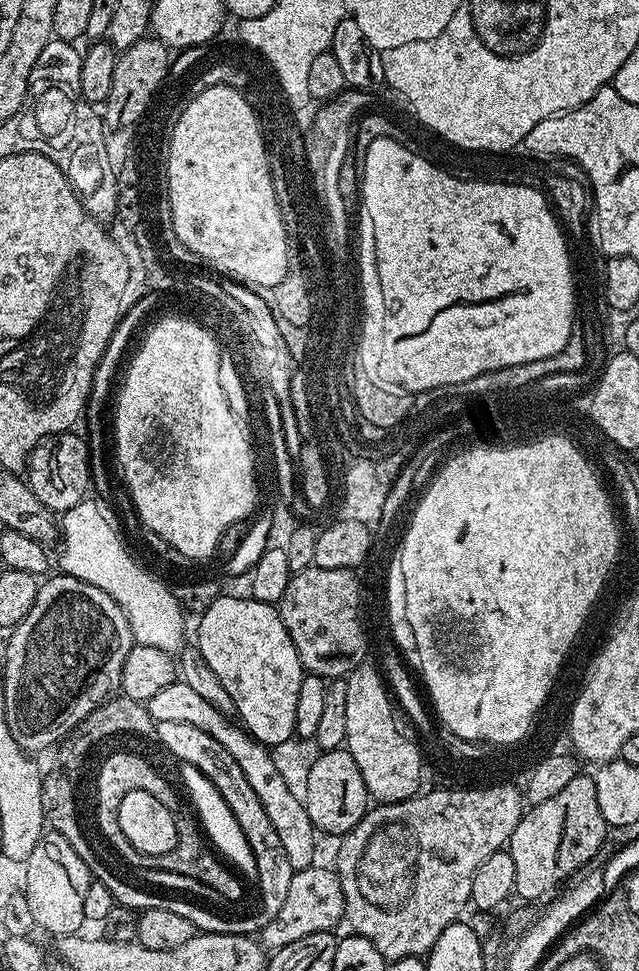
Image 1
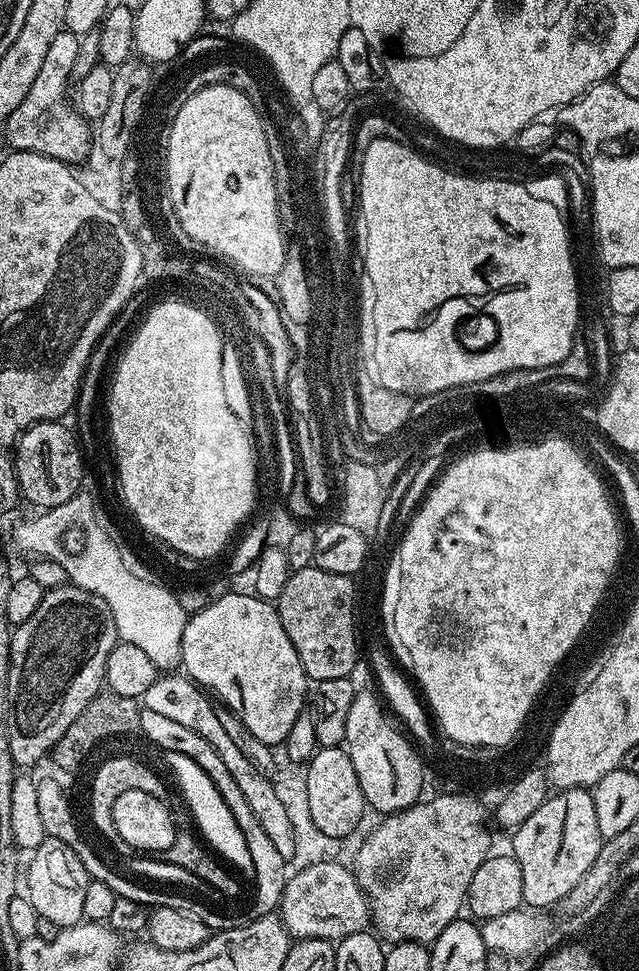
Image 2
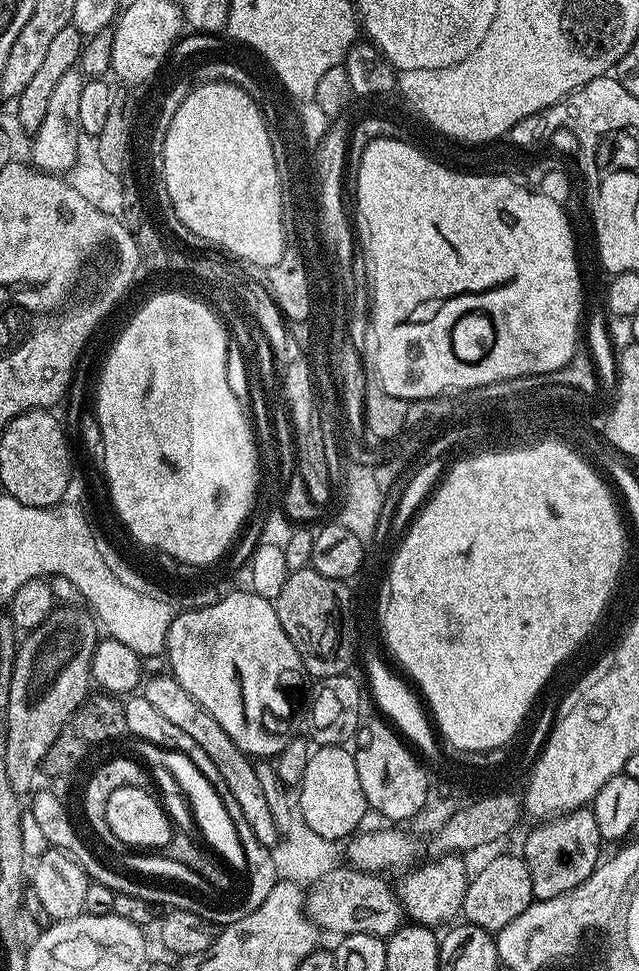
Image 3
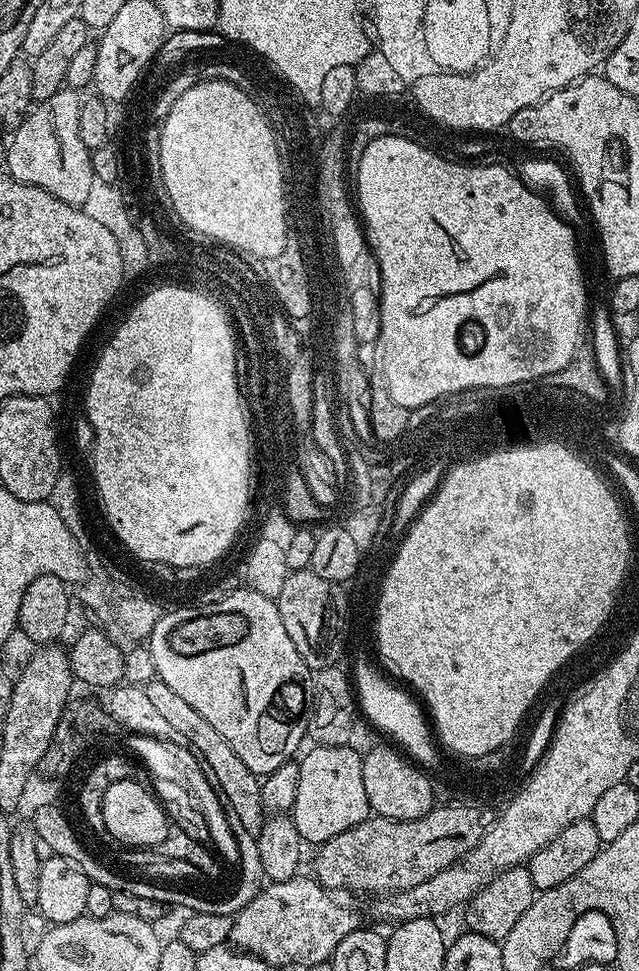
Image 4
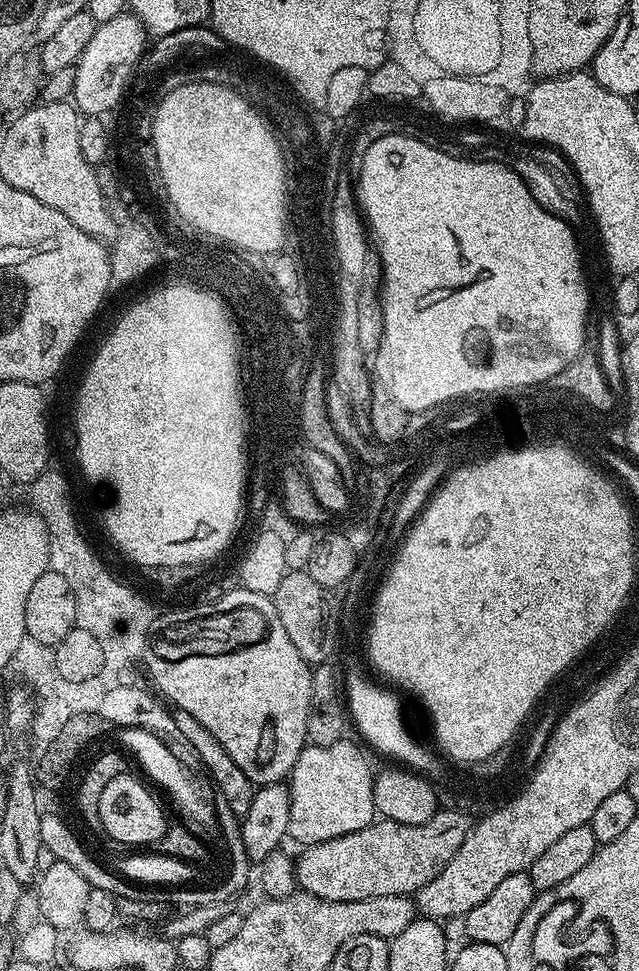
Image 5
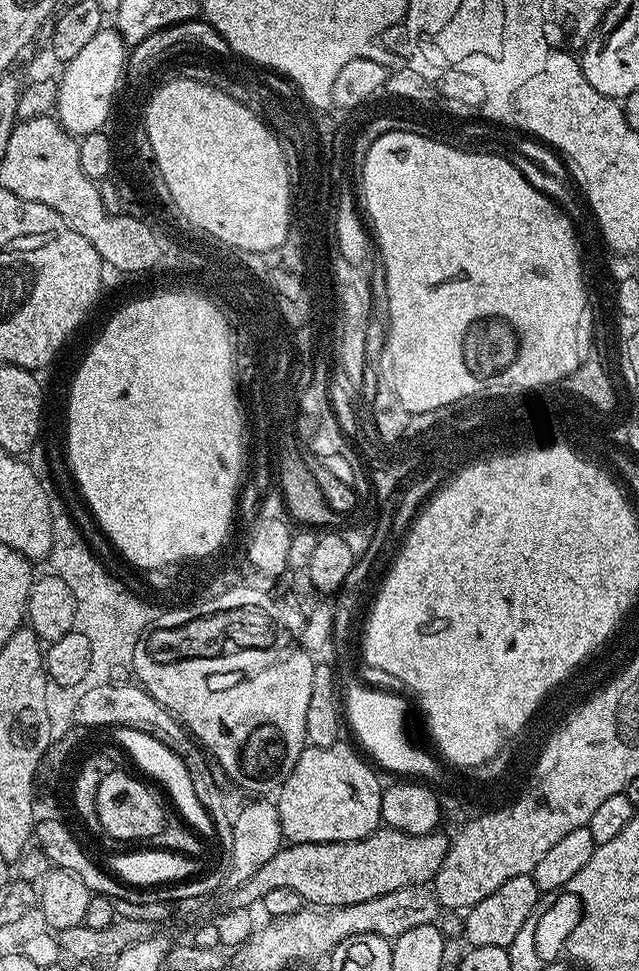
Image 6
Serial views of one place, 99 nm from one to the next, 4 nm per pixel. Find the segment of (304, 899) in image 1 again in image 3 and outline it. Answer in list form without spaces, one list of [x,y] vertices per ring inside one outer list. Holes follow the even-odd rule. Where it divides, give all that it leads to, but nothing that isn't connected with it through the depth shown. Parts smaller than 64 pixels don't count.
[[[338,866],[330,874],[317,880],[306,892],[306,911],[313,924],[325,933],[333,932],[336,938],[343,938],[350,934],[370,934],[387,938],[397,932],[405,923],[404,908],[400,905],[400,897],[390,885],[384,881],[385,877],[370,872],[359,872],[351,866]]]

